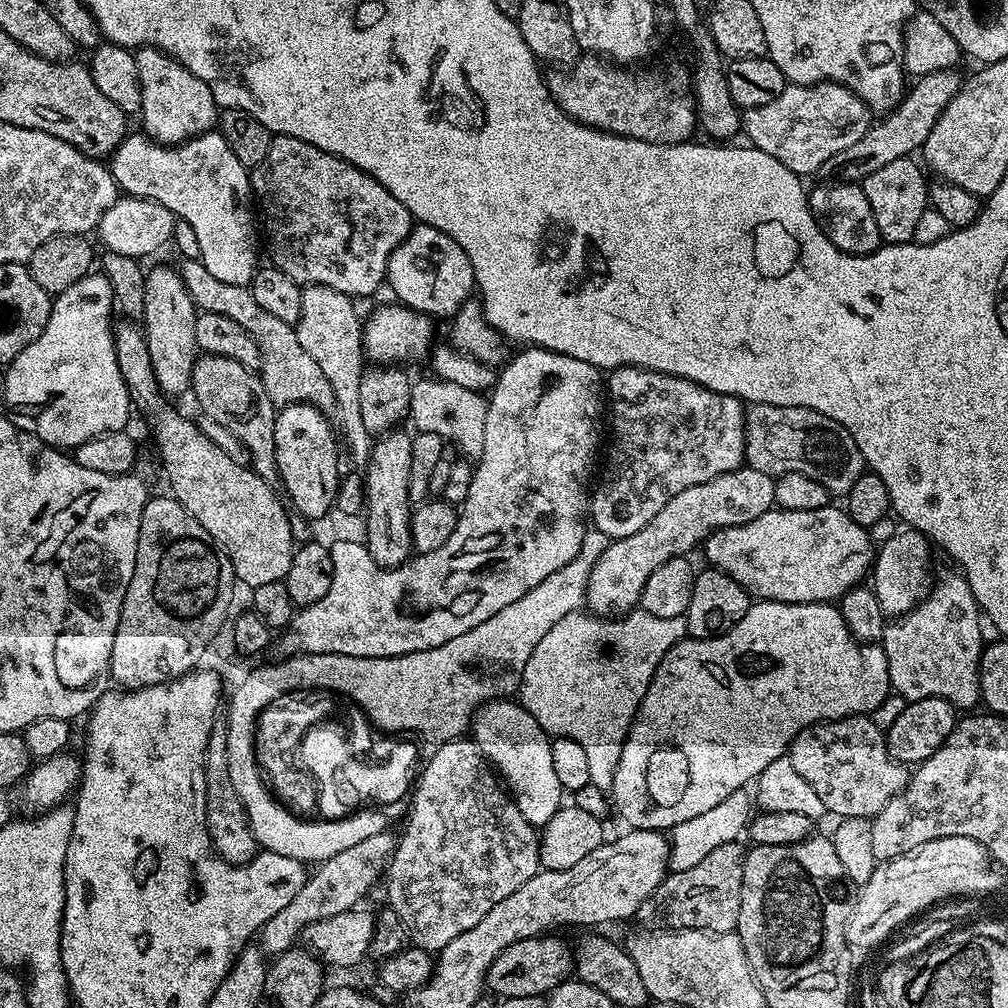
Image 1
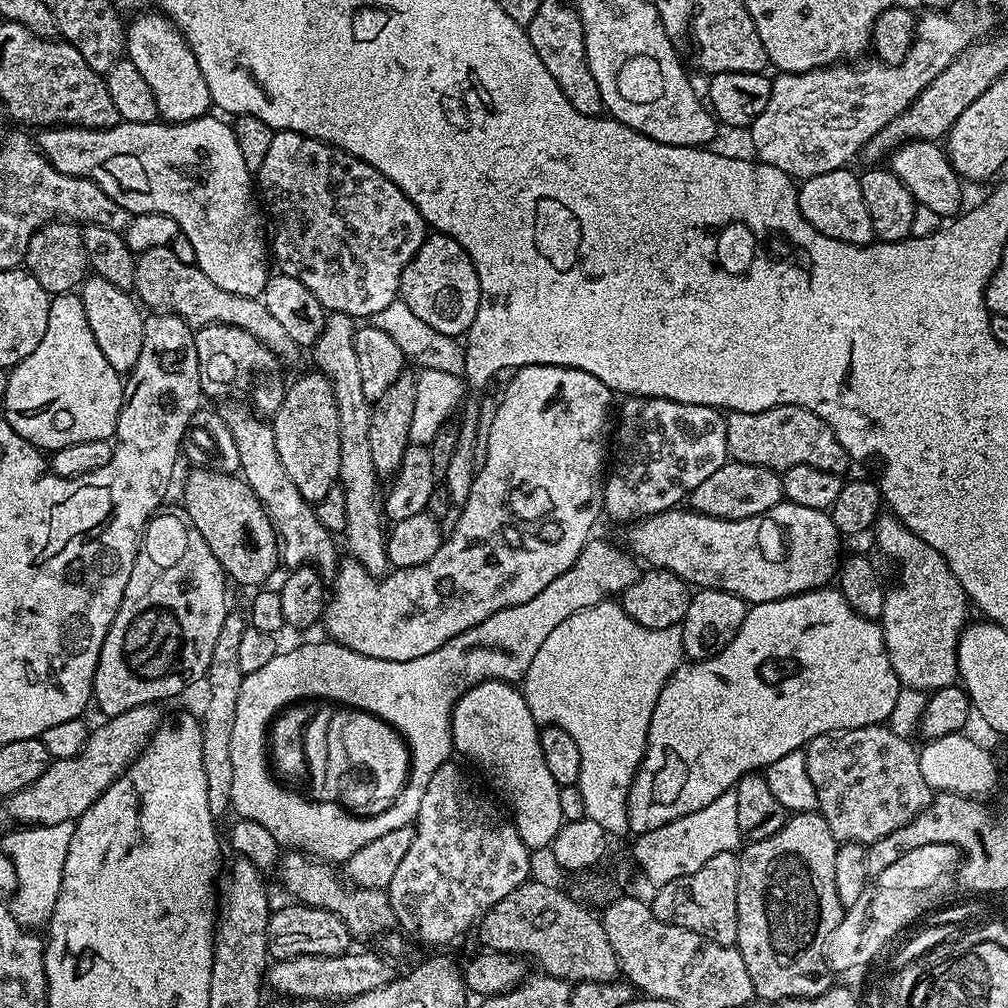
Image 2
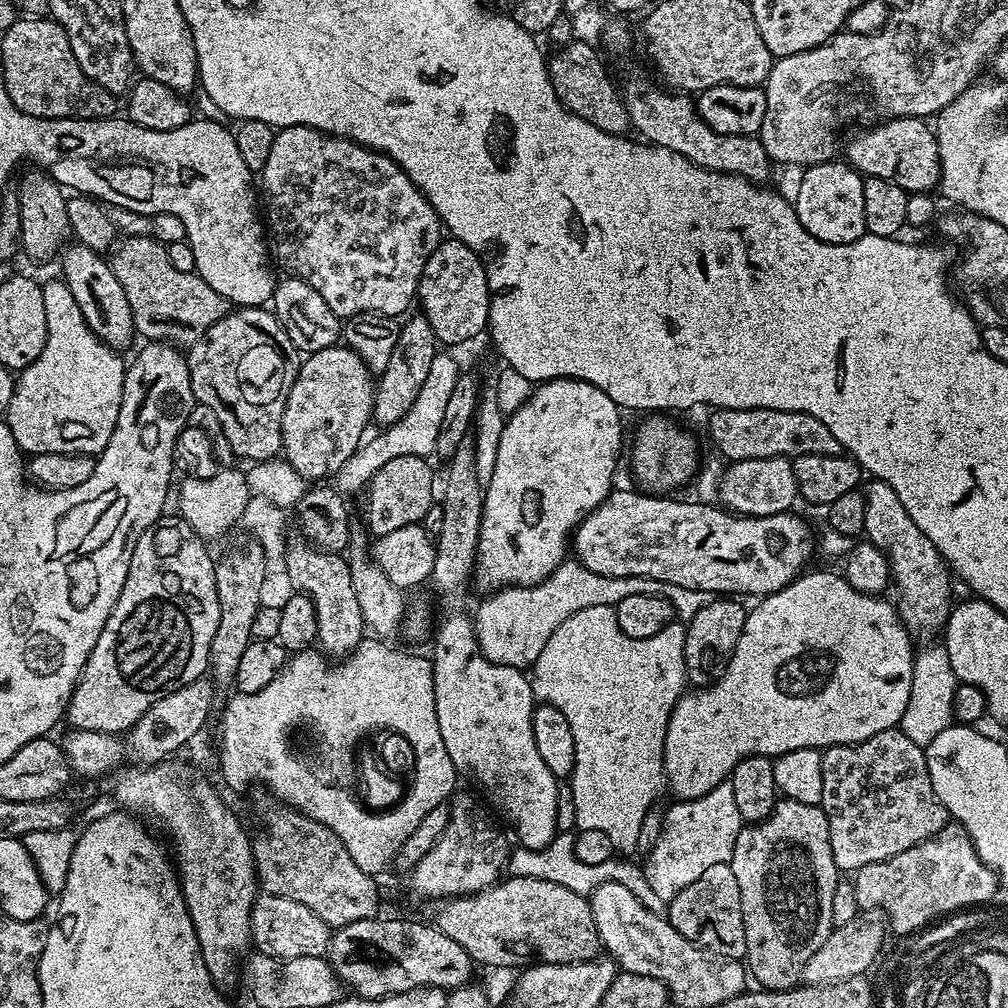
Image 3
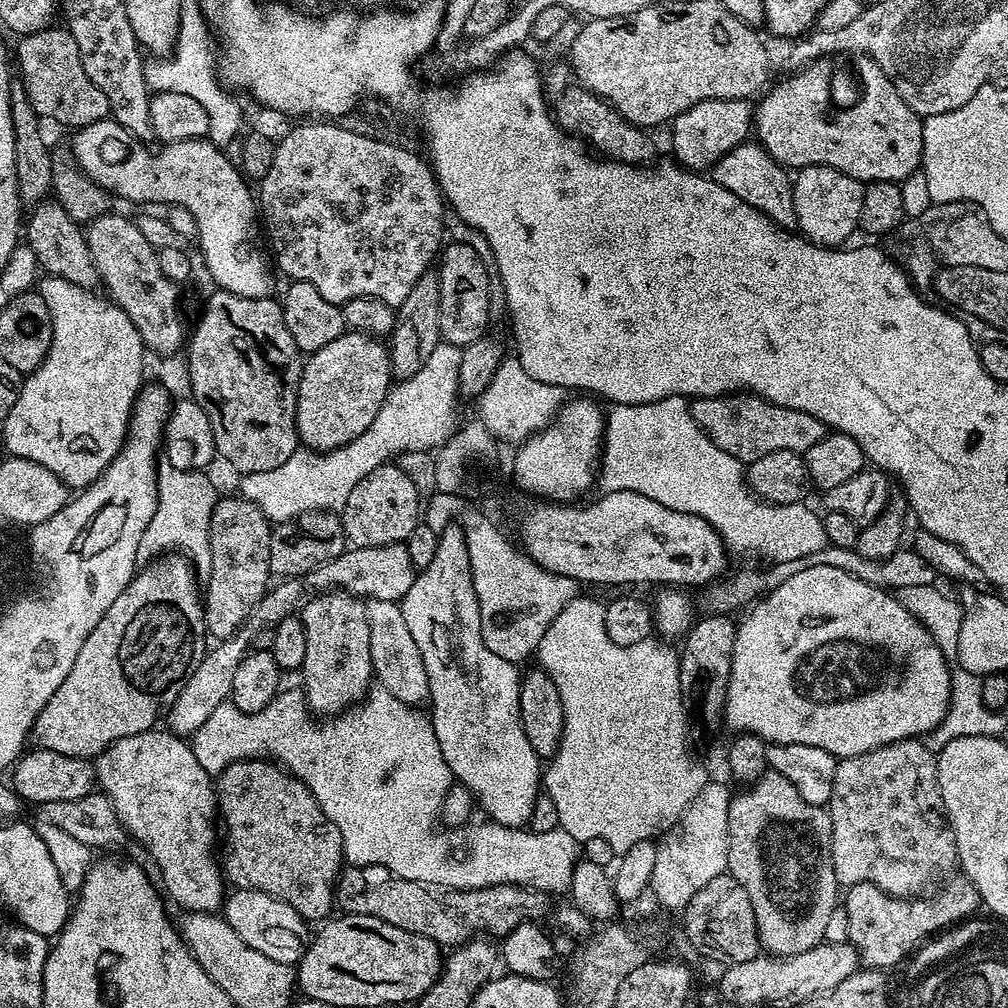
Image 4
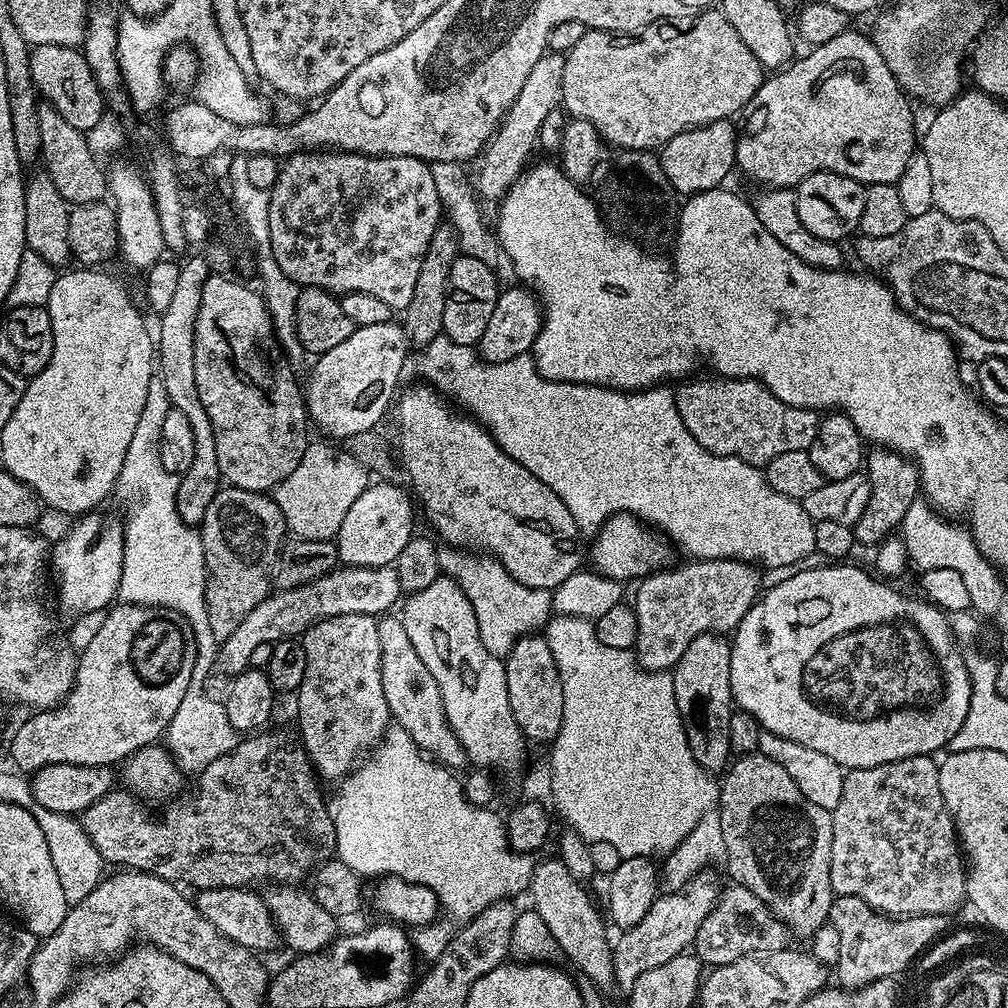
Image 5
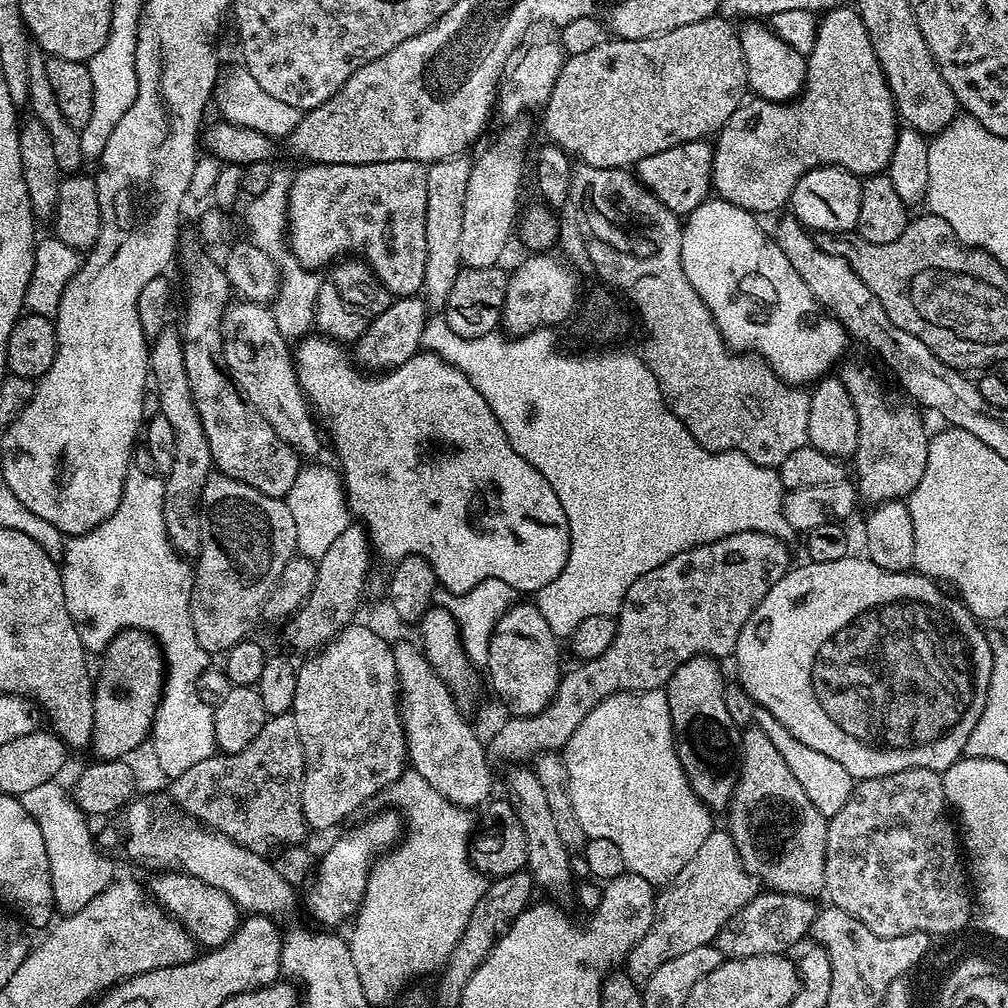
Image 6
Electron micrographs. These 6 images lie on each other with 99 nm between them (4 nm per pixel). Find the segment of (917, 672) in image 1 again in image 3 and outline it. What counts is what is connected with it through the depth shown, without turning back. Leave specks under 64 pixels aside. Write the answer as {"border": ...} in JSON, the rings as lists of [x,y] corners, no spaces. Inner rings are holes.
{"border":[[[875,478],[869,479],[866,484],[866,522],[863,535],[867,543],[884,549],[888,556],[888,564],[892,568],[891,583],[896,588],[897,600],[894,607],[900,614],[900,621],[909,633],[936,632],[945,627],[950,611],[948,599],[952,596],[952,584],[948,581],[949,569],[943,558],[938,554],[934,542],[914,526],[914,518],[906,514],[906,506],[902,506],[898,494],[886,486],[886,482]]]}

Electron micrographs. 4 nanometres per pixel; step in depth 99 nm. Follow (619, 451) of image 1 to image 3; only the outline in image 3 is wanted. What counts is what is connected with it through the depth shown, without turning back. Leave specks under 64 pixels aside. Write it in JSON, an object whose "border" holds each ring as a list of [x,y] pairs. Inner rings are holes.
{"border":[[[652,414],[644,420],[636,428],[636,437],[632,440],[632,458],[630,464],[632,466],[632,476],[637,480],[641,489],[647,490],[652,494],[668,494],[671,488],[678,488],[682,484],[688,483],[695,477],[700,466],[698,462],[698,444],[695,438],[684,429],[676,426],[672,418],[664,414]]]}

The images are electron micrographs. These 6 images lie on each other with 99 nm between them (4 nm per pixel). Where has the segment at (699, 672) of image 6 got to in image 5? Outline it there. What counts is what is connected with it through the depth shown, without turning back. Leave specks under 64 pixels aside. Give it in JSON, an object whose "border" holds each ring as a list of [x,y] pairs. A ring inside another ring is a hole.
{"border":[[[707,632],[686,646],[682,658],[678,658],[675,668],[671,669],[674,698],[678,702],[680,715],[687,721],[686,738],[692,753],[696,761],[713,774],[723,773],[729,767],[733,755],[730,742],[730,718],[734,711],[731,661],[732,645],[729,637],[719,632]]]}

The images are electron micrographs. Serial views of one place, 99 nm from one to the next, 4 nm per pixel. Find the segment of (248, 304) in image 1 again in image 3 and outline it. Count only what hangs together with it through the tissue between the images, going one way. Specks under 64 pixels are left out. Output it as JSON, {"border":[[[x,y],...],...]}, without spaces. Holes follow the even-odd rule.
{"border":[[[130,236],[119,241],[118,247],[111,253],[110,263],[114,270],[114,278],[126,294],[130,302],[130,310],[134,314],[134,326],[137,333],[148,342],[167,342],[177,346],[191,346],[204,337],[207,330],[218,318],[222,318],[230,310],[230,305],[218,290],[213,290],[196,272],[174,270],[170,266],[170,258],[165,245],[152,236]]]}

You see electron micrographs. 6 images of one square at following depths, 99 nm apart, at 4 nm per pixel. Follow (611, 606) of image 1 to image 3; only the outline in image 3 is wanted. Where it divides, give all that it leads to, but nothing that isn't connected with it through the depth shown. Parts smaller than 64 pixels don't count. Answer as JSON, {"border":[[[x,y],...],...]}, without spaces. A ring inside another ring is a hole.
{"border":[[[775,456],[774,458],[750,458],[749,460],[733,460],[720,473],[720,491],[718,493],[718,500],[727,511],[738,516],[769,516],[770,514],[782,514],[789,511],[793,506],[792,503],[797,503],[798,493],[796,490],[796,483],[794,482],[794,470],[792,469],[792,460],[787,456]]]}

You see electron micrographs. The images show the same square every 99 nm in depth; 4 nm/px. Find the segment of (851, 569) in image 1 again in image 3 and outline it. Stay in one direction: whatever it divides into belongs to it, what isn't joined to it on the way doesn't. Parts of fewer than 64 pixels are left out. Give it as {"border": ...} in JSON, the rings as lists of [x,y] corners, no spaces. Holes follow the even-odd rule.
{"border":[[[644,490],[635,491],[609,492],[608,497],[577,526],[570,548],[586,570],[594,570],[603,576],[660,579],[694,591],[763,598],[782,590],[809,567],[808,559],[814,553],[814,536],[812,532],[808,533],[803,518],[792,516],[791,511],[769,516],[738,516],[712,502],[697,502],[692,498],[668,500],[672,498]]]}

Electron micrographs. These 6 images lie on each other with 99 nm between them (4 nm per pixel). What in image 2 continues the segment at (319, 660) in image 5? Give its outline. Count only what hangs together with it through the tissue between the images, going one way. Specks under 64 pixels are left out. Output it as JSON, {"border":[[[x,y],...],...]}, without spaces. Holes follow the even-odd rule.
{"border":[[[224,398],[219,404],[222,422],[226,422],[230,434],[234,434],[234,446],[238,446],[239,475],[268,512],[279,537],[279,559],[289,569],[311,566],[318,568],[325,578],[335,577],[338,555],[332,541],[335,540],[333,533],[318,522],[313,501],[302,498],[302,494],[298,494],[298,486],[294,486],[290,474],[286,474],[286,466],[282,466],[282,458],[278,458],[278,442],[274,442],[271,423],[243,399]]]}

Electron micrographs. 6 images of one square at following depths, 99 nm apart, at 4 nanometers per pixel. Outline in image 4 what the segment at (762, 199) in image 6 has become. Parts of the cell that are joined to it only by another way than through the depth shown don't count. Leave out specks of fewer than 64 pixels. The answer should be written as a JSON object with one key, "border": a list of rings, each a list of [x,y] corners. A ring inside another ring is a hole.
{"border":[[[860,56],[857,61],[860,97],[849,108],[832,105],[828,87],[832,84],[833,61],[828,58],[793,71],[793,76],[781,84],[773,83],[763,93],[764,101],[754,108],[754,136],[785,169],[799,170],[817,164],[842,170],[842,174],[850,174],[850,178],[861,182],[899,182],[921,167],[922,117],[906,106],[891,78],[874,60]]]}

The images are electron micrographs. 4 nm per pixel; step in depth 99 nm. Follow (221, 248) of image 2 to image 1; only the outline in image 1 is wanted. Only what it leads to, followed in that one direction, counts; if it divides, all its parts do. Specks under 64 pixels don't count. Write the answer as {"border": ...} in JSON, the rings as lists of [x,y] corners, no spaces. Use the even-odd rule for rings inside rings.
{"border":[[[209,130],[196,136],[193,140],[185,140],[183,144],[157,144],[155,140],[148,137],[147,134],[129,134],[125,136],[124,140],[115,152],[110,157],[110,167],[112,170],[112,176],[116,179],[117,189],[123,195],[137,196],[143,200],[153,200],[158,202],[162,206],[166,206],[172,211],[173,216],[177,220],[185,220],[190,222],[190,226],[196,231],[198,242],[202,246],[202,254],[199,261],[206,266],[206,270],[210,270],[210,274],[214,274],[214,278],[218,278],[218,282],[230,282],[230,286],[248,286],[252,283],[252,275],[255,274],[258,267],[258,261],[256,261],[256,236],[258,240],[258,216],[254,211],[254,197],[252,194],[252,181],[250,179],[249,169],[242,166],[242,162],[238,162],[238,158],[234,154],[234,150],[230,150],[230,142],[226,142],[226,138],[218,130]]]}

